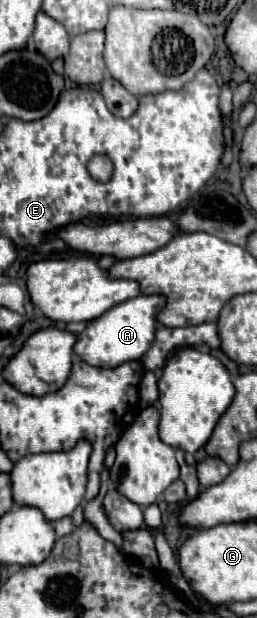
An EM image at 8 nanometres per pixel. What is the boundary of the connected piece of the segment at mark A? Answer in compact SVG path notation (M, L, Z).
M138 295L134 299L114 305L102 317L90 321L82 333L78 333L74 353L88 365L96 367L118 367L120 363L140 359L154 341L156 311L160 311L162 307L164 307L162 295Z

